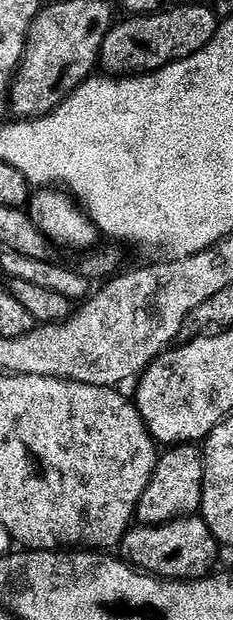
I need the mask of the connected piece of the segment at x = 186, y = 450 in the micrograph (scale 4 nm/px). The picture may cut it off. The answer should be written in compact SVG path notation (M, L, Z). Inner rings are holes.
M179 444L159 457L152 480L138 501L136 518L141 525L159 526L177 518L194 516L202 508L202 481L206 460L203 451L194 444Z

